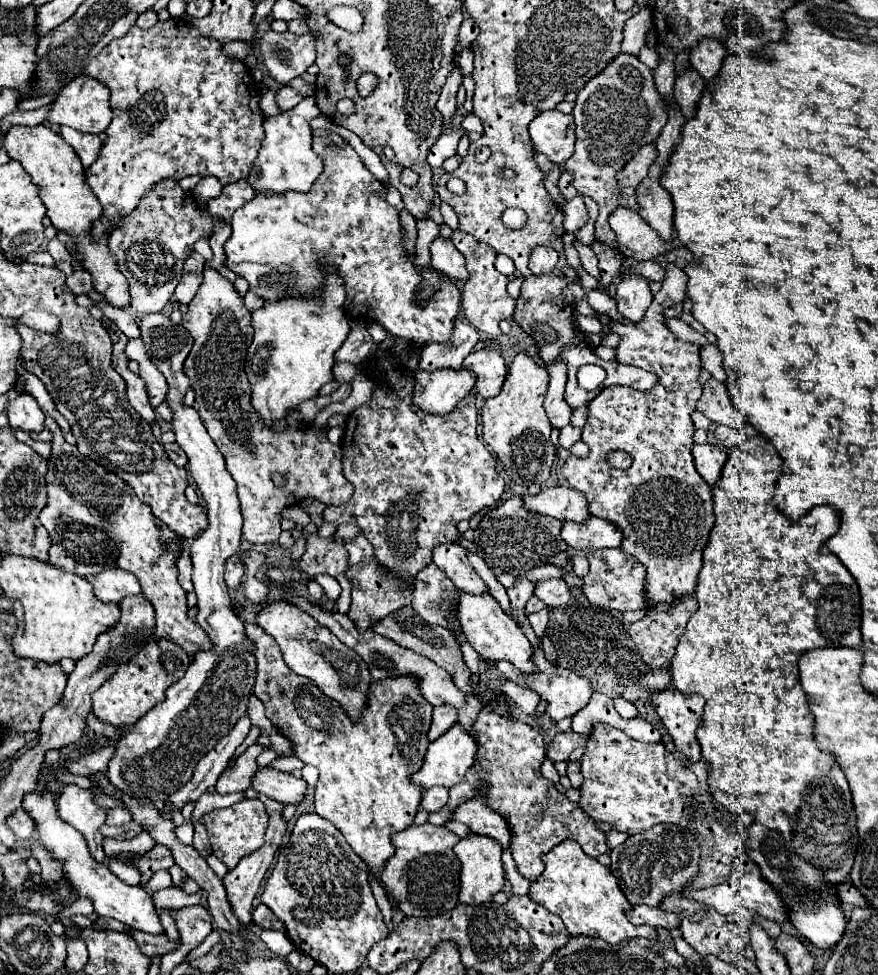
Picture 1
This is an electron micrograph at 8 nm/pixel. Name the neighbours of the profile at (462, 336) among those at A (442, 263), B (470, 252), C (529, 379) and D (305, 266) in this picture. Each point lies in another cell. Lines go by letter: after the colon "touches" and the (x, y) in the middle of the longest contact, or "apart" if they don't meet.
A: apart
B: touches (476, 329)
C: apart
D: touches (444, 340)

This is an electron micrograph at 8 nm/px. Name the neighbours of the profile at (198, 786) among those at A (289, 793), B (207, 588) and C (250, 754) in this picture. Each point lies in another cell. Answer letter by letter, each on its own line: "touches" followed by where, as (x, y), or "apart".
A: apart
B: touches (203, 756)
C: touches (221, 773)

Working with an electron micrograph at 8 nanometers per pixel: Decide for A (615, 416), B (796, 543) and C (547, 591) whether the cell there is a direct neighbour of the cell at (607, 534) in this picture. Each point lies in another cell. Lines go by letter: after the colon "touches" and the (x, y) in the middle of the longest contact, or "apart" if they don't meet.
A: touches (613, 524)
B: apart
C: apart

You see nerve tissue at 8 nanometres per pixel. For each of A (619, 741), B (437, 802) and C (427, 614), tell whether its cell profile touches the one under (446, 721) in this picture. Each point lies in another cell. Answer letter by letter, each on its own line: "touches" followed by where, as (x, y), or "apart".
A: apart
B: apart
C: apart

